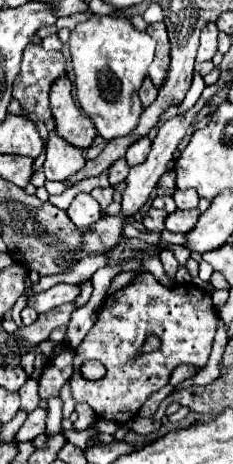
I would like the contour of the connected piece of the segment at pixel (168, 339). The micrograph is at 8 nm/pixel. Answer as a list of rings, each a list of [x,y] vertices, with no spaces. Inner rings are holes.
[[[141,270],[129,286],[117,290],[103,302],[97,322],[75,350],[73,368],[77,370],[69,380],[73,398],[75,402],[87,402],[99,418],[125,424],[137,416],[139,408],[153,392],[169,382],[171,372],[179,364],[193,364],[199,368],[207,364],[215,330],[217,310],[205,290],[195,284],[175,284],[167,288],[159,284],[151,272]],[[151,334],[161,340],[161,346],[155,352],[141,354]],[[85,360],[99,360],[105,364],[107,374],[95,382],[85,380],[79,372]]]

